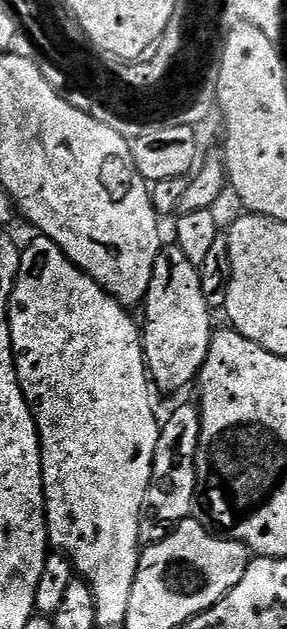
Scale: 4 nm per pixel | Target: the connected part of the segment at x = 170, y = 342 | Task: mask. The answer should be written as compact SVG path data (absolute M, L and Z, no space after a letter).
M174 243L164 244L157 255L157 263L153 263L153 279L149 279L149 291L145 302L147 322L141 325L143 335L143 357L147 361L147 371L156 390L164 389L167 393L175 393L187 384L194 382L203 369L205 359L209 355L213 328L211 314L213 308L205 299L199 278L200 266L189 263L185 251Z

